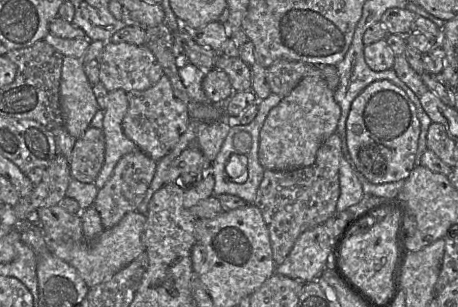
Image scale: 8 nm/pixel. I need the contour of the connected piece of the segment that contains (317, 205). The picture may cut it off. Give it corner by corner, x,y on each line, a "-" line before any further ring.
333,133
321,145
311,166
291,171
264,171
254,204
269,229
272,256
276,265
283,264
303,232
324,224
336,212
340,196
339,168
342,158
341,138

